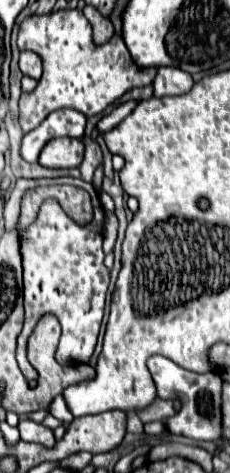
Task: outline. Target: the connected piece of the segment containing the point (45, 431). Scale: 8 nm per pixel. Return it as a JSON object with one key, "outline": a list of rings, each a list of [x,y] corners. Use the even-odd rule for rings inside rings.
{"outline":[[[22,420],[20,424],[18,424],[18,430],[20,430],[20,438],[24,440],[24,442],[38,442],[38,444],[44,444],[46,448],[48,446],[54,446],[56,444],[56,440],[54,440],[54,432],[48,428],[48,426],[44,426],[44,424],[38,424],[38,422],[34,422],[34,420]]]}

